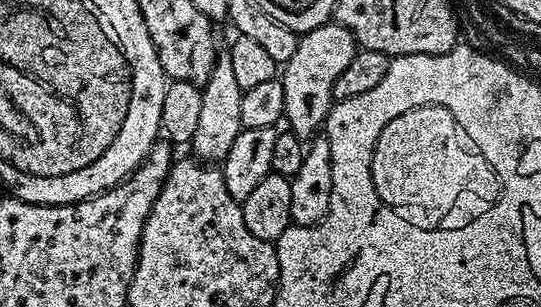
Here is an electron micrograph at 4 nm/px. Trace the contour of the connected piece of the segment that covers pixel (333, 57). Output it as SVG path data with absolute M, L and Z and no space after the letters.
M335 22L323 24L300 36L294 58L282 65L282 79L286 90L284 120L299 140L311 141L323 129L324 121L328 119L328 111L334 103L334 82L338 82L338 74L342 74L342 70L350 66L357 51L354 34L350 34L346 26Z

